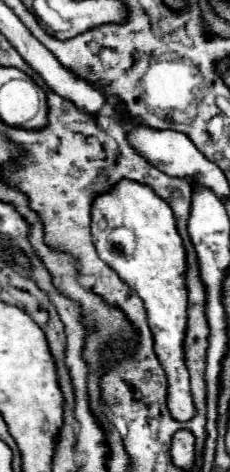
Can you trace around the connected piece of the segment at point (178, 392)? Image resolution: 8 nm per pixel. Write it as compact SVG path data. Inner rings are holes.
M120 179L110 191L96 195L92 201L92 241L104 263L108 263L120 279L142 299L146 319L154 335L154 353L162 363L168 379L166 403L174 419L192 419L194 403L190 393L188 369L184 363L184 335L186 335L186 251L176 231L176 221L170 205L160 199L150 185ZM116 227L126 227L136 237L136 247L130 255L116 253L108 235Z

